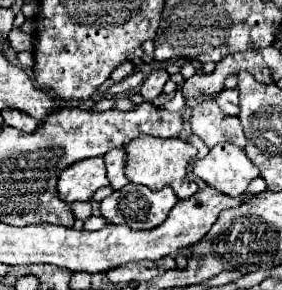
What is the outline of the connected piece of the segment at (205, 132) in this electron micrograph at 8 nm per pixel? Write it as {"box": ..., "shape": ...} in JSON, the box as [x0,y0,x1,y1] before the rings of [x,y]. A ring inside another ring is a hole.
{"box":[189,99,245,149],"shape":[[[213,99],[195,105],[189,123],[191,123],[191,131],[199,135],[209,149],[223,141],[245,147],[245,135],[241,131],[239,119],[225,115]]]}

